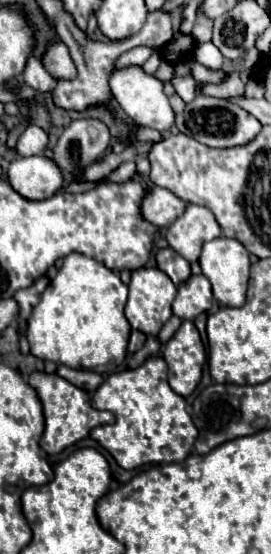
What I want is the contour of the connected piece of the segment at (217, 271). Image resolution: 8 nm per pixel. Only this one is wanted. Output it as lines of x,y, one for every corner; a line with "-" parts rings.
216,237
212,241
206,241
202,245
200,267
202,267
202,273
210,279
212,293
214,293
214,299
218,303
228,305
228,307
244,305
244,301
246,301
246,283
248,283
248,275
250,275
250,259
248,259
248,251
236,239

